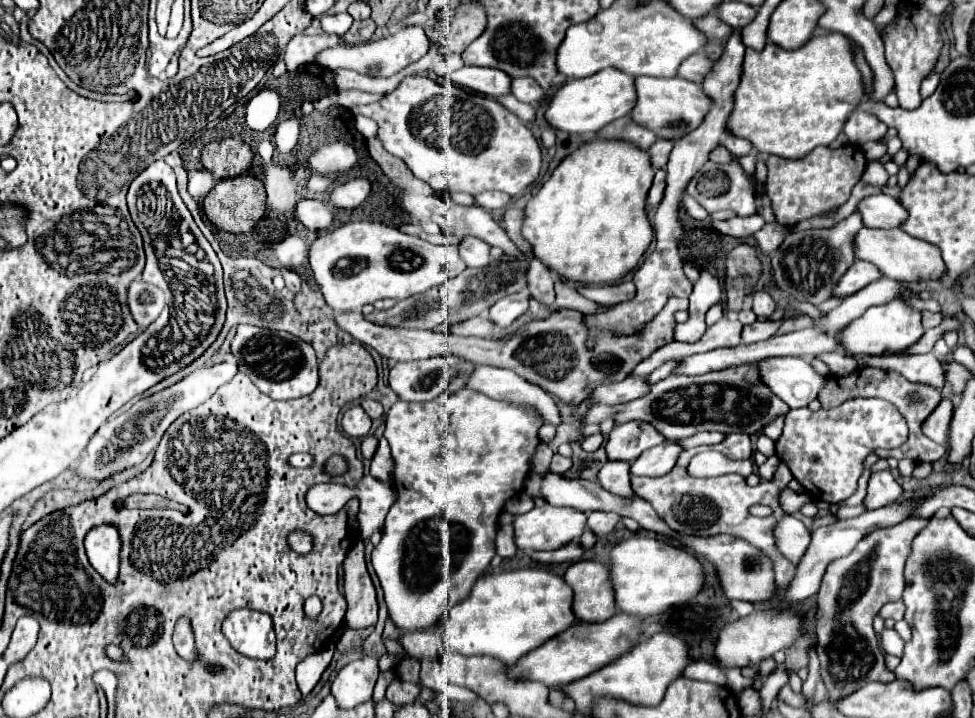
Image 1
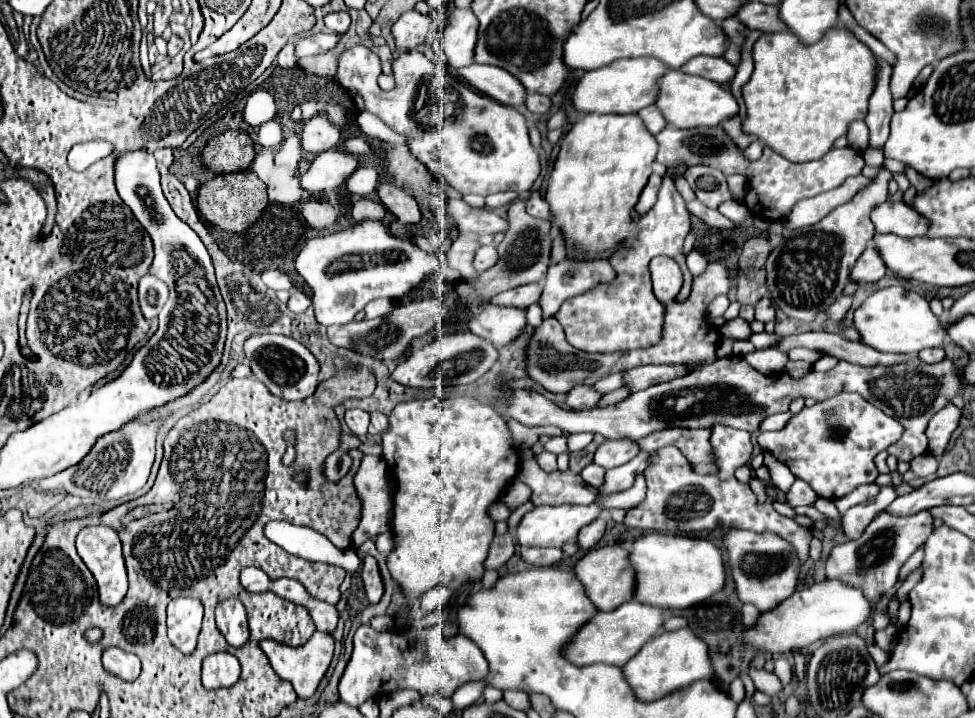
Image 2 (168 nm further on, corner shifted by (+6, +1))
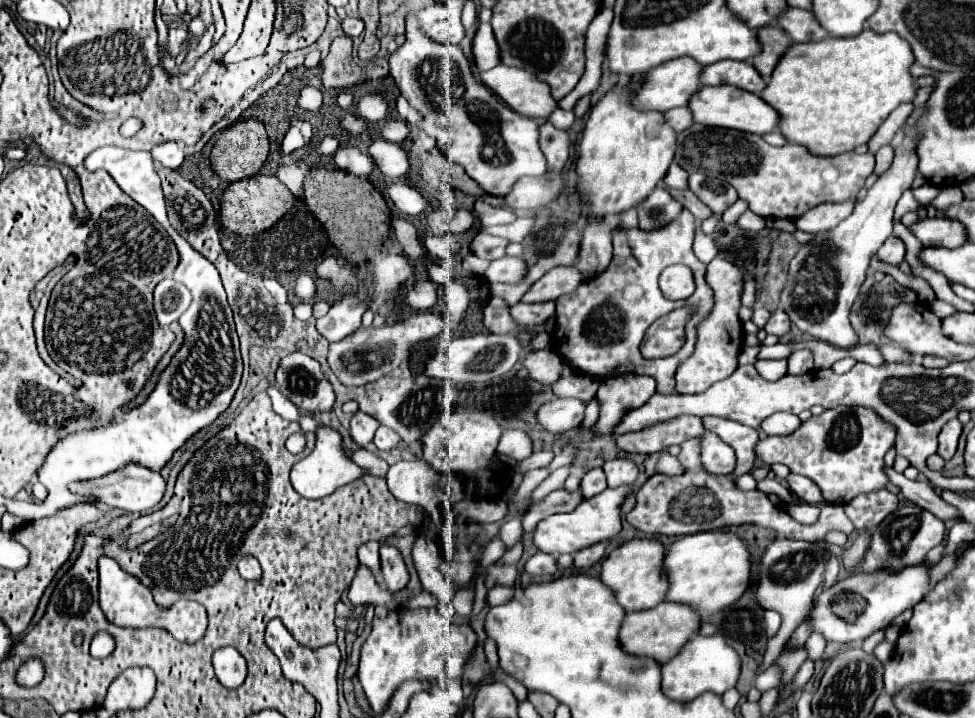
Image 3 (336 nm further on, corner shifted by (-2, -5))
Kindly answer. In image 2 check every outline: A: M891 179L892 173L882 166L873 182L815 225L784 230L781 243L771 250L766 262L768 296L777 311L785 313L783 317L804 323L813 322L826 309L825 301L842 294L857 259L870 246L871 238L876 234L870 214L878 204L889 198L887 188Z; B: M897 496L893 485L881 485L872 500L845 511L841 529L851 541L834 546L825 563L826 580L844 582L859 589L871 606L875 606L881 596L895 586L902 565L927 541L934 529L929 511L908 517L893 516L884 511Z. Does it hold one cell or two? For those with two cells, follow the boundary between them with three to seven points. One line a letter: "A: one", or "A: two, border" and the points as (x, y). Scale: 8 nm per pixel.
A: one
B: two, border (883, 511), (881, 510), (862, 532), (851, 540)

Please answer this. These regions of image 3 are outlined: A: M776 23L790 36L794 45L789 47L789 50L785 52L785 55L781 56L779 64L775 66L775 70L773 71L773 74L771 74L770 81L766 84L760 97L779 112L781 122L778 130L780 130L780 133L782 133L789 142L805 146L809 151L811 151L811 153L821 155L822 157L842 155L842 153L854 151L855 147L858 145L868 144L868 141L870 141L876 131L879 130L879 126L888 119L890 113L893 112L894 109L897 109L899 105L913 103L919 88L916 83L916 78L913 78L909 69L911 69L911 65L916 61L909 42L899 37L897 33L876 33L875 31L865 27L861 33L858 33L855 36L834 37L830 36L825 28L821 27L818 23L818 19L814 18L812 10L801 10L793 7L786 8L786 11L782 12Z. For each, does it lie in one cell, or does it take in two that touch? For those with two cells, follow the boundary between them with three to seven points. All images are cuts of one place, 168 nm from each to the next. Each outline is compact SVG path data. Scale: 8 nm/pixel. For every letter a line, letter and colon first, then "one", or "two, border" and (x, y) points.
A: two, border (830, 36), (816, 41), (794, 43)

